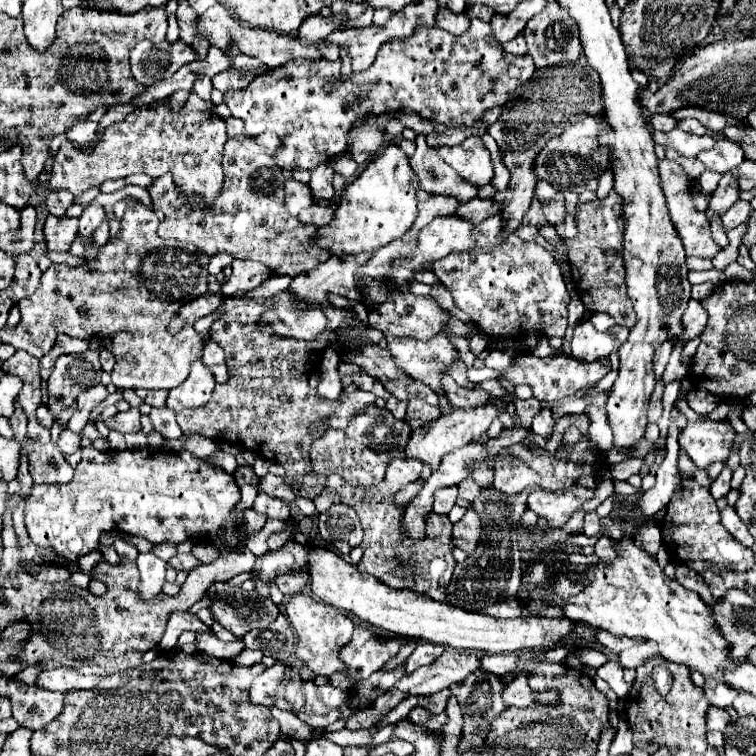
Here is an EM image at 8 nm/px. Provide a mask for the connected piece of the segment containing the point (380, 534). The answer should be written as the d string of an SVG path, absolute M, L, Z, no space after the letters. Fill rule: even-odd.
M397 459L397 461L389 463L387 475L381 481L381 485L371 485L371 487L351 487L347 483L341 483L341 477L331 475L331 477L327 477L325 489L319 493L319 497L313 499L313 503L319 513L325 513L331 505L337 505L337 503L349 505L357 511L361 527L365 531L363 547L361 547L363 559L359 561L357 569L375 575L377 579L381 579L383 583L389 583L391 587L413 589L419 593L427 593L437 601L447 601L447 585L449 585L453 569L455 569L455 559L451 555L451 527L453 525L447 519L447 515L437 515L437 513L429 515L427 541L423 545L419 545L415 549L405 549L399 545L399 531L401 531L399 521L403 515L403 509L395 507L391 497L405 483L419 479L421 469L423 469L421 461ZM409 553L415 557L407 557Z

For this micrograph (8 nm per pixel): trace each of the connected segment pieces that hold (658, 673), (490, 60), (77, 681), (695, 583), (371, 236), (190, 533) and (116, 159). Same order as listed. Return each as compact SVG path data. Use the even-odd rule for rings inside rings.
M657 665L657 667L653 669L653 681L655 681L655 687L657 687L657 691L659 691L661 695L667 695L667 693L669 693L671 683L673 683L671 677L673 677L673 675L671 675L671 671L669 671L665 665Z
M473 19L473 25L459 37L445 33L439 27L421 27L411 39L405 41L387 41L377 53L375 63L365 71L357 73L351 79L343 79L339 73L337 61L325 59L293 59L283 67L273 69L269 75L255 77L241 91L227 91L225 103L231 109L233 117L245 123L245 135L257 137L265 131L273 131L281 137L283 147L277 149L277 165L281 169L315 169L321 163L329 163L333 157L339 157L347 151L347 135L353 129L355 121L365 115L381 115L395 111L411 111L423 119L439 121L449 127L473 125L481 115L493 107L503 107L509 103L509 91L517 89L521 83L533 77L533 59L529 55L511 55L493 37L491 23ZM329 77L337 81L331 83Z
M57 667L57 669L49 669L43 671L37 677L36 685L51 689L51 691L61 691L61 693L69 693L75 689L91 689L95 687L103 677L101 675L83 675L75 669L69 667Z
M677 565L677 581L679 581L685 589L693 589L693 591L697 591L699 597L701 597L707 605L715 601L715 597L713 597L713 595L709 593L709 589L705 587L705 581L703 581L697 573L689 571L689 567Z
M385 145L383 153L375 155L365 171L345 187L333 221L319 229L317 243L327 247L331 255L375 253L379 247L403 237L417 219L417 189L419 177L411 169L407 155L399 145Z
M83 447L83 459L75 467L75 477L67 485L35 485L33 495L29 495L25 505L25 525L31 541L41 549L55 549L69 559L69 569L79 571L75 559L87 555L103 531L119 531L129 535L139 535L151 543L221 543L227 549L247 545L255 533L265 527L267 517L245 509L235 521L231 521L231 511L241 501L241 491L233 475L225 473L221 467L201 463L187 451L177 451L171 459L171 451L151 451L147 449L125 449L125 451L97 451L93 447Z
M177 91L163 99L163 103L133 111L123 121L109 125L89 155L73 147L71 141L63 141L53 161L49 185L81 195L91 185L101 185L107 179L119 179L133 173L145 173L155 179L163 173L171 173L183 197L203 197L205 203L213 203L219 197L225 179L221 167L223 145L227 139L225 121L213 111L179 113L179 107L183 107L185 101L187 97L179 97ZM123 139L139 147L121 147Z

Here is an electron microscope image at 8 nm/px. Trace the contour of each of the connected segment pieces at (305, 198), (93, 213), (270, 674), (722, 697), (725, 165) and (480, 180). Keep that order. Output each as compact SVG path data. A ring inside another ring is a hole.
M293 177L285 181L285 209L289 209L293 217L297 217L297 213L309 207L311 203L313 203L313 197L305 183L299 183Z
M89 205L83 215L79 217L79 233L81 235L91 235L105 219L105 209L101 205Z
M277 663L277 665L271 667L271 669L265 669L265 671L257 677L255 685L251 687L249 699L251 699L253 703L261 703L261 705L265 705L265 707L275 705L275 691L277 691L277 687L279 687L279 679L281 679L281 677L283 677L283 665L281 665L281 663Z
M707 681L705 683L705 695L707 695L711 705L729 707L733 703L737 691L729 689L729 685L725 685L725 681Z
M721 137L715 141L715 145L711 149L701 151L697 155L697 159L711 171L727 173L729 169L737 167L743 161L743 149L735 141Z
M469 137L455 147L437 147L437 151L469 185L481 187L493 179L493 159L481 137Z

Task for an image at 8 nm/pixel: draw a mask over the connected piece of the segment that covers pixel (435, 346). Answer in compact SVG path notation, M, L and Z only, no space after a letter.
M437 333L433 339L429 341L415 341L415 339L387 339L389 343L389 351L397 363L399 369L403 369L409 377L413 379L427 379L429 381L429 387L435 389L439 393L439 407L441 407L441 413L449 413L451 409L451 403L445 395L445 389L441 385L441 379L443 379L443 373L445 369L449 369L455 361L459 361L459 351L457 347L449 341L449 337L445 333Z

